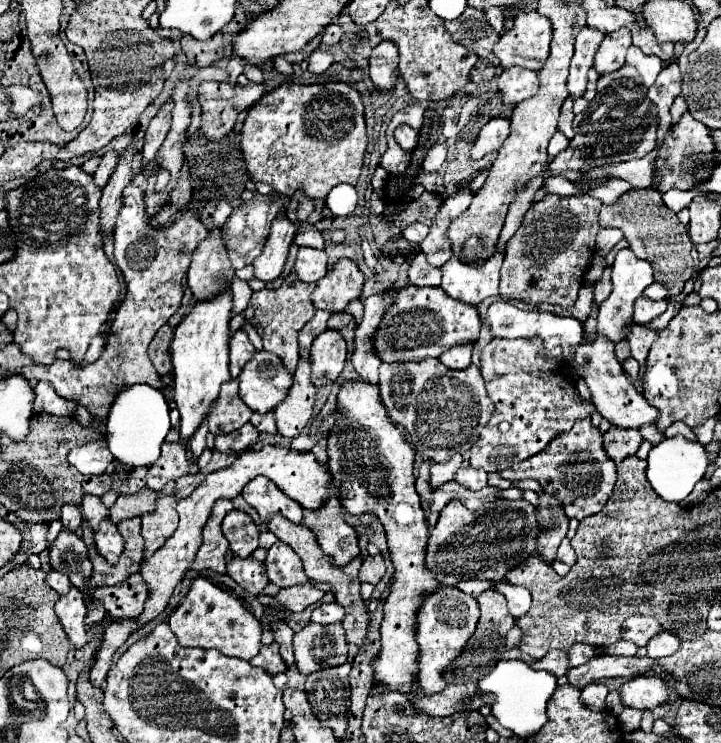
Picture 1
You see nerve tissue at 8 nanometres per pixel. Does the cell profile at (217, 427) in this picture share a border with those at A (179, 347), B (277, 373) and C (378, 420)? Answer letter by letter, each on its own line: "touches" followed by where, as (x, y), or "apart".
A: touches (218, 396)
B: touches (241, 399)
C: apart

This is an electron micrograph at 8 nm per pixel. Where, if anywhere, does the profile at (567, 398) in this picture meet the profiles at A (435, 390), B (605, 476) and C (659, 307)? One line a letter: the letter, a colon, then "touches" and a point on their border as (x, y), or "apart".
A: touches (492, 405)
B: touches (547, 444)
C: apart

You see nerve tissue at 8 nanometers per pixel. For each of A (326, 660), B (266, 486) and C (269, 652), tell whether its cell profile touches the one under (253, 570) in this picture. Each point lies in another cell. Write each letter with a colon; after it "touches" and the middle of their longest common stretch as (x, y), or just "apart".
A: apart
B: apart
C: apart

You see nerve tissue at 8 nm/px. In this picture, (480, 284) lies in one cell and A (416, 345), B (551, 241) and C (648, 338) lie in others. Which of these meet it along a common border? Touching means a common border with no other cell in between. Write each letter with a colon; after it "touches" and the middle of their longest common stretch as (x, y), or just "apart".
A: touches (457, 298)
B: touches (500, 275)
C: apart

